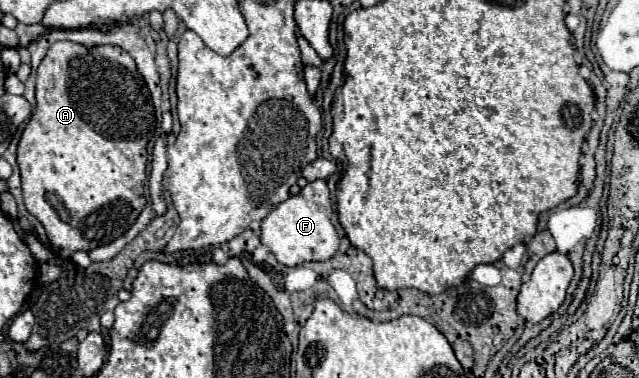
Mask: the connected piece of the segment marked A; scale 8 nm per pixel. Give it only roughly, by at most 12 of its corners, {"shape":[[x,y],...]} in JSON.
{"shape":[[50,46],[18,144],[56,248],[146,206],[150,90],[118,46]]}

